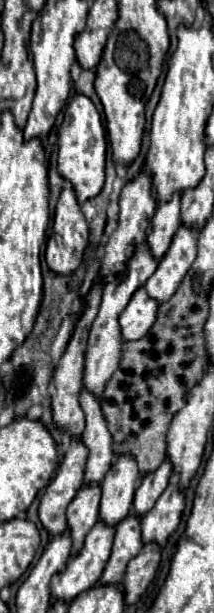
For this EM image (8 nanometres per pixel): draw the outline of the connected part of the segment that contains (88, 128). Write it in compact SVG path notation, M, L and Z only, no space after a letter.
M77 95L71 99L71 103L65 109L63 123L59 127L57 169L58 172L71 181L77 201L83 203L103 189L105 183L105 153L107 153L107 141L105 131L101 125L101 115L93 101L85 95Z

